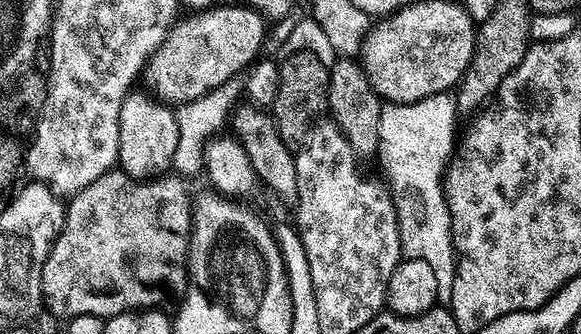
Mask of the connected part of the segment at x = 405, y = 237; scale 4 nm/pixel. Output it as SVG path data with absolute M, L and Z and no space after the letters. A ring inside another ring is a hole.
M450 93L435 94L433 97L423 98L415 102L399 102L399 103L384 103L381 116L378 120L378 136L379 146L377 149L377 156L380 156L381 162L385 168L387 175L387 183L396 206L396 216L398 218L398 234L400 236L400 248L402 250L402 257L405 260L421 259L424 260L436 273L437 279L437 294L438 303L443 306L450 305L453 292L453 280L455 279L455 255L452 248L452 232L451 232L451 217L449 216L447 198L444 196L443 178L446 175L446 169L450 163L451 157L454 155L453 144L455 142L455 128L459 120L459 113L456 108L455 99Z

